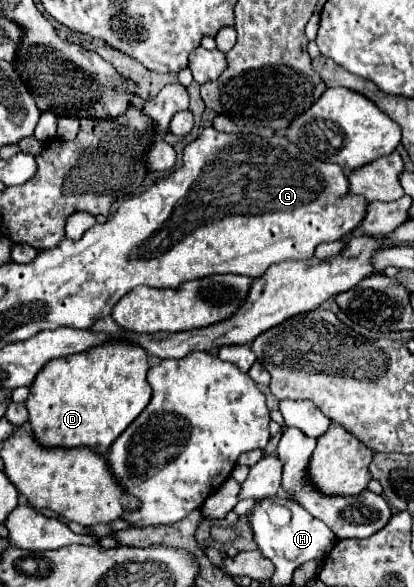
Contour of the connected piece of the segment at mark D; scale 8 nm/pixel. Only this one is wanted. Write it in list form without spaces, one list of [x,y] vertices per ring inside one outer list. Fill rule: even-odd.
[[[113,338],[85,352],[47,362],[27,398],[29,426],[39,444],[63,448],[89,446],[105,454],[151,400],[147,358],[149,354],[139,344]]]

